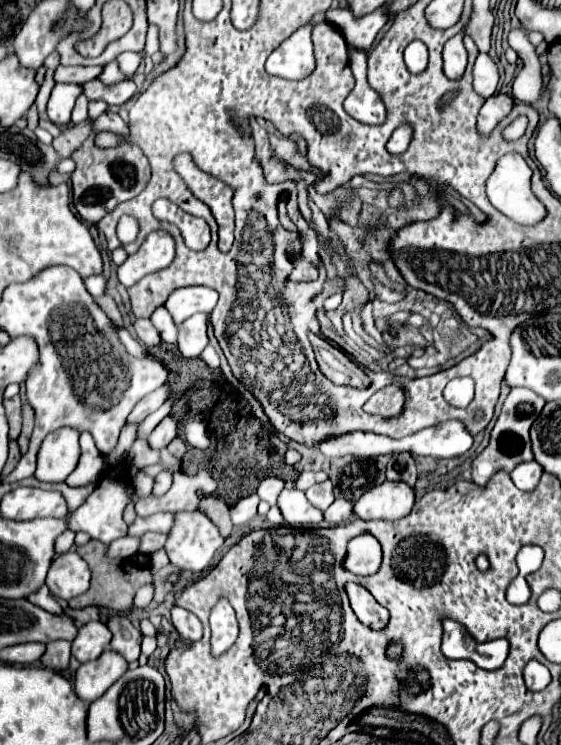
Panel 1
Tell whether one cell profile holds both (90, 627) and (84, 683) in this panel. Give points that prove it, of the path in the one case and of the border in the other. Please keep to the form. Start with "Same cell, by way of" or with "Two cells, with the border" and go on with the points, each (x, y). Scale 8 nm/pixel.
Two cells, with the border (81, 664), (96, 660), (97, 658), (99, 658), (99, 656), (101, 656), (101, 654), (106, 649), (108, 649)

